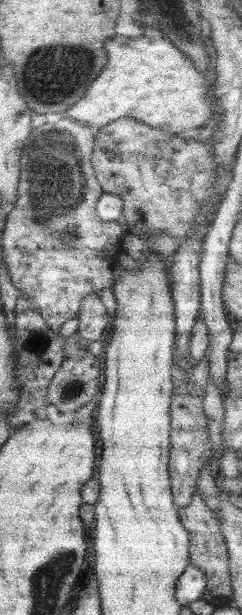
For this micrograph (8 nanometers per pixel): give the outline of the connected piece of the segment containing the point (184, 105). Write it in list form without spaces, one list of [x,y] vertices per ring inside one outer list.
[[[146,32],[134,38],[116,36],[106,42],[104,50],[108,54],[108,64],[84,98],[64,112],[74,121],[92,126],[92,134],[96,135],[100,127],[122,117],[132,117],[172,134],[200,128],[217,117],[213,98],[210,93],[206,94],[206,72],[198,71],[170,39]]]

